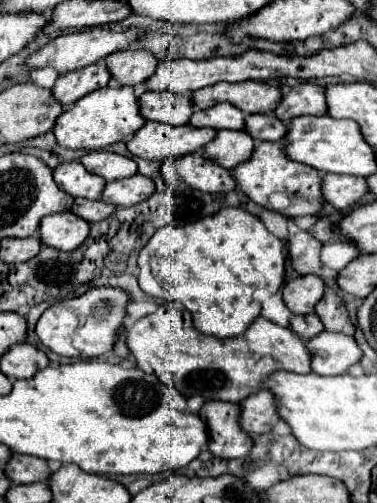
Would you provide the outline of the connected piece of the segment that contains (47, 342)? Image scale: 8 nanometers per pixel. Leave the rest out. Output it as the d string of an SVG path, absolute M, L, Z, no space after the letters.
M93 287L81 297L65 299L45 309L37 321L35 333L41 339L41 343L57 355L73 357L73 359L95 359L113 349L117 329L125 317L127 303L129 297L123 289Z

